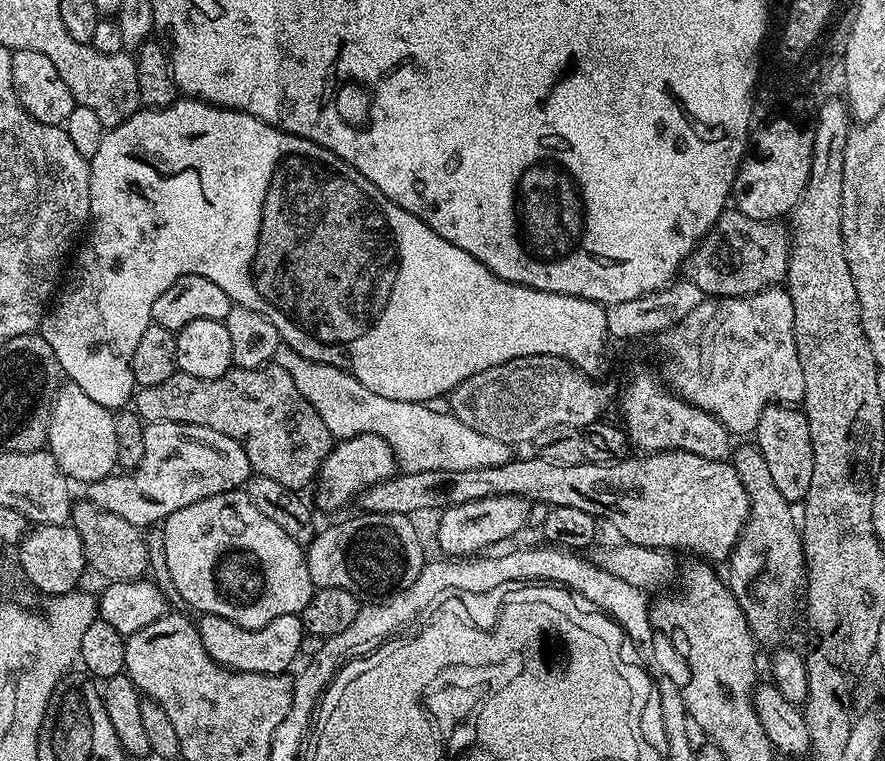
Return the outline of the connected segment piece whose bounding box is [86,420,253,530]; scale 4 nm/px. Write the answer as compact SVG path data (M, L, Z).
M163 420L145 424L144 437L146 452L142 454L135 468L123 474L113 474L96 480L86 488L86 499L94 502L94 506L102 510L110 510L110 514L118 514L118 518L126 518L126 522L141 530L147 529L147 524L159 525L167 520L170 514L182 510L182 506L202 502L202 498L210 498L214 494L243 489L249 476L253 475L250 458L246 458L246 450L243 446L234 442L234 438L226 438L226 434L218 434L218 430Z

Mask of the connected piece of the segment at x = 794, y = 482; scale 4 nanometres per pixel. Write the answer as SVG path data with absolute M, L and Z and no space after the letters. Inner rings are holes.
M768 404L766 410L762 410L762 418L758 418L754 444L759 448L762 458L766 458L770 478L774 478L774 486L778 486L782 498L790 502L803 502L806 490L810 490L810 477L814 474L810 426L803 410L786 404Z

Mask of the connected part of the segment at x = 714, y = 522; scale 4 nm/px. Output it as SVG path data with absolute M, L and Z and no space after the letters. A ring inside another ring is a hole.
M686 450L634 456L615 460L613 464L585 462L558 466L529 454L525 460L513 458L505 464L474 470L400 472L360 493L358 504L366 512L412 516L431 508L453 508L478 498L521 496L554 508L575 506L601 521L609 520L618 531L628 535L625 537L629 544L665 550L689 548L705 561L727 561L748 521L746 490L732 463L702 458Z

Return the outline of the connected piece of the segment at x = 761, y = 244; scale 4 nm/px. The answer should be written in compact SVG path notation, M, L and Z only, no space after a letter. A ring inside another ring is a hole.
M726 210L716 220L716 225L708 231L696 245L696 248L682 265L683 275L698 290L704 292L705 297L718 296L749 296L755 292L763 292L766 288L779 285L788 275L788 259L792 242L787 227L775 220L755 220L746 214L735 210Z

